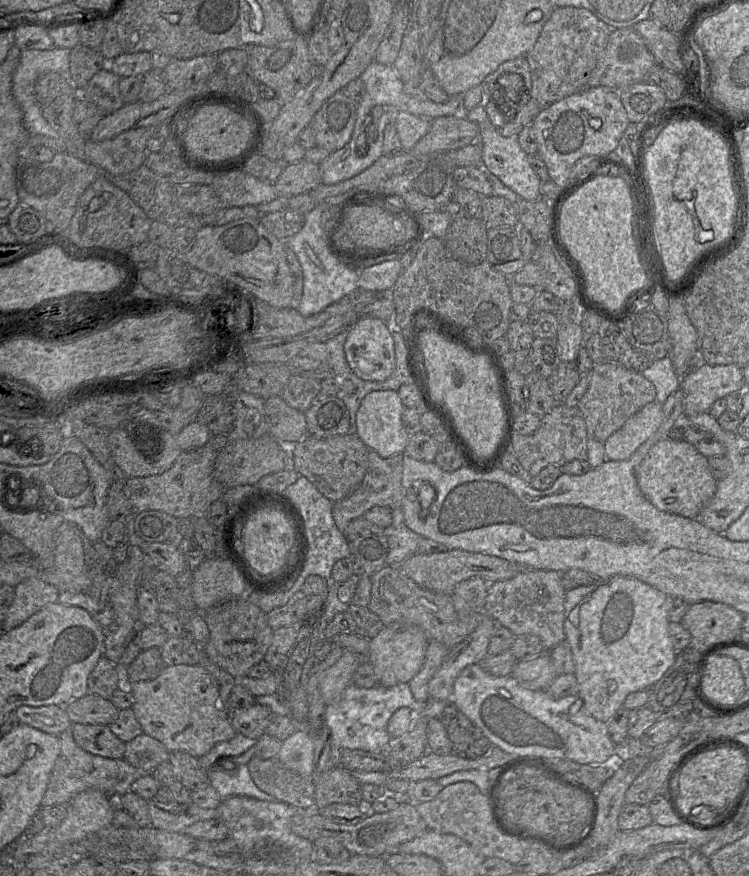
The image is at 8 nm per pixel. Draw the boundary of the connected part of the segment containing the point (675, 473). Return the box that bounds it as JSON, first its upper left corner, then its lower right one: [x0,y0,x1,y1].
[637,438,718,519]

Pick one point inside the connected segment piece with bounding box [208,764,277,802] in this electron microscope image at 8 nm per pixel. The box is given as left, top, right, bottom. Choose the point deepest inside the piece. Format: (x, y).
(227, 782)

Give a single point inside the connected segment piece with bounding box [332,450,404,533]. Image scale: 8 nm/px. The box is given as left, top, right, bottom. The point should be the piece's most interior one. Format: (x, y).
(382, 486)

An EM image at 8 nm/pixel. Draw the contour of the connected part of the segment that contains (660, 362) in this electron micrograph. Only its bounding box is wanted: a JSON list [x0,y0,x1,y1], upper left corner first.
[642,356,681,404]

